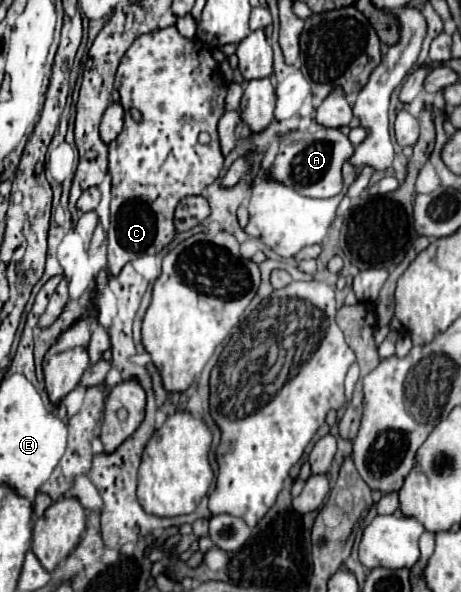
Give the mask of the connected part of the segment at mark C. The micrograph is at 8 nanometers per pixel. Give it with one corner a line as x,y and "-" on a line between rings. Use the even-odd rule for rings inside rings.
172,24
172,26
168,26
168,28
150,32
150,34
146,34
146,36
140,36
138,40
134,40
134,44
126,50
126,56
122,58
122,62
120,62
120,66
118,66
118,72
116,72
116,88
118,88
118,92
120,92
120,104
124,106
124,112
126,112
126,114
124,114
124,130
118,134
116,140
112,140
112,142
108,144
108,148
110,148
108,172
110,172
110,176
112,176
112,204
110,204
110,228
108,228
108,244
106,244
106,246
108,246
108,250
106,250
106,258
108,258
106,272
112,274
112,276
116,276
116,274
124,268
124,264
128,264
128,262
132,262
132,260
136,260
136,258
140,258
140,256
144,256
144,254
158,254
166,244
170,244
172,238
174,238
174,222
172,222
172,218
174,218
174,208
176,208
176,204
178,204
182,198
186,198
186,196
198,196
198,194
202,194
202,190
204,190
206,186
210,186
210,184
218,178
220,168
222,168
222,162
224,162
224,156
222,156
222,152
220,152
218,126
216,126
216,124
218,124
220,116
222,116
224,110
226,110
226,88
228,88
228,84
226,84
226,80
222,78
220,66
218,66
216,58
212,56
210,48
208,48
208,46
202,46
202,42
198,42
196,38
190,40
190,38
180,36
180,32
176,30
176,24
-
132,108
136,108
136,110
142,114
142,120
140,120
140,122
136,122
136,120
132,118
132,114
130,114
-
202,132
208,132
208,134
210,134
210,142
208,142
208,144
200,144
200,142
198,142
198,136
200,136

